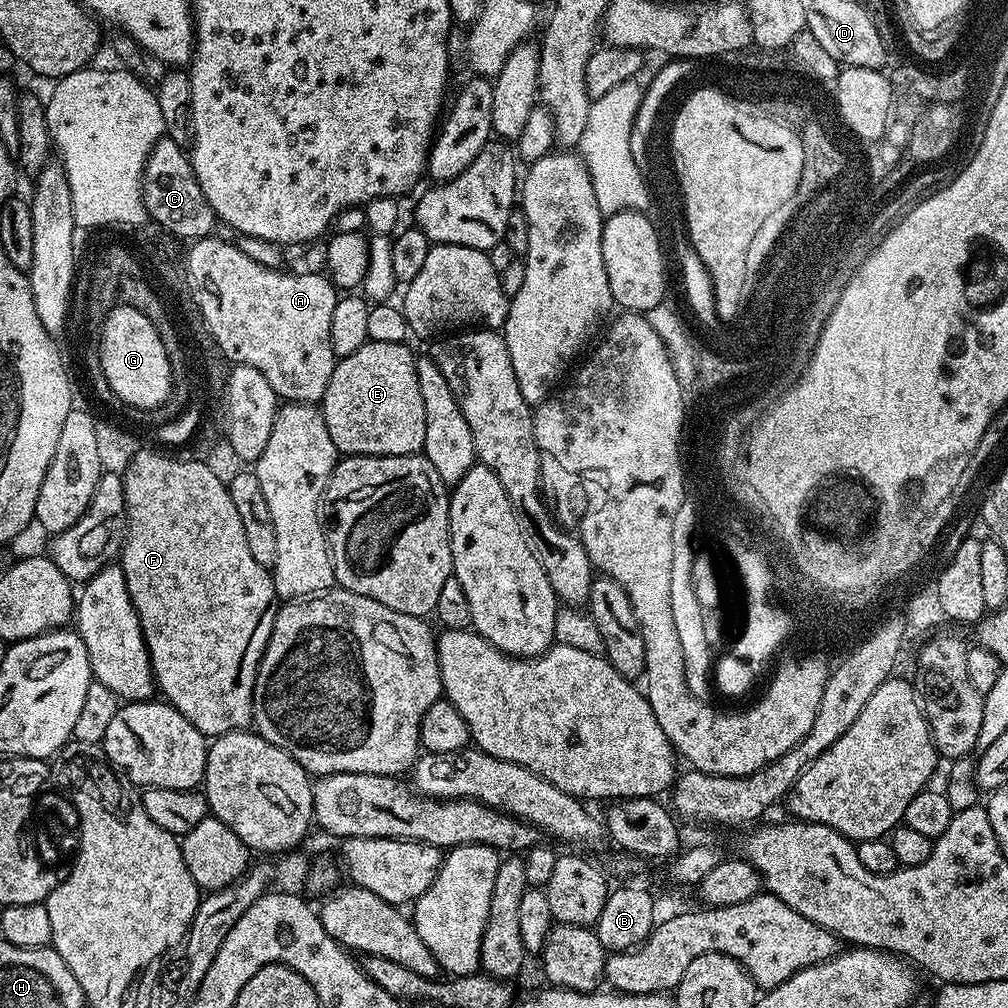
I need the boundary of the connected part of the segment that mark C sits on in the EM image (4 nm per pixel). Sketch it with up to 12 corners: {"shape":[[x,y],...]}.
{"shape":[[168,135],[142,178],[148,220],[203,240],[216,212],[189,153]]}

